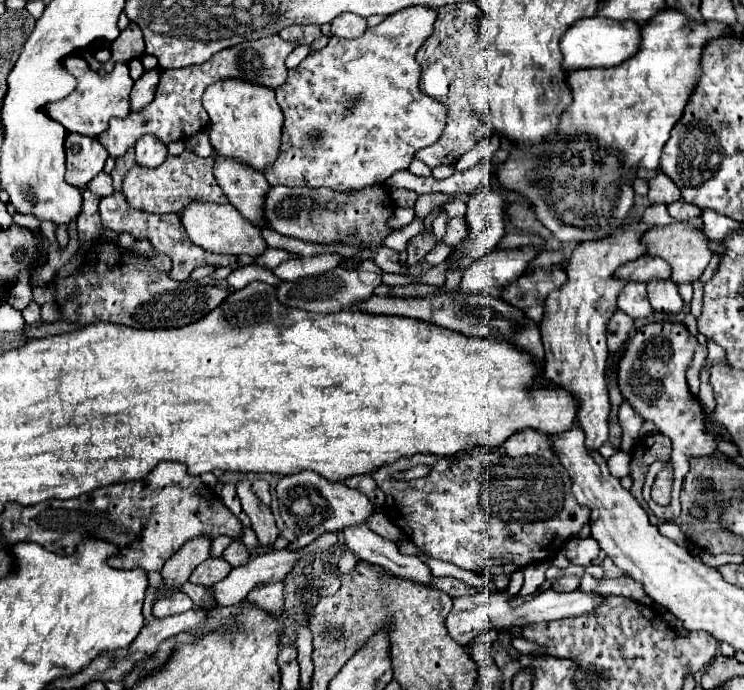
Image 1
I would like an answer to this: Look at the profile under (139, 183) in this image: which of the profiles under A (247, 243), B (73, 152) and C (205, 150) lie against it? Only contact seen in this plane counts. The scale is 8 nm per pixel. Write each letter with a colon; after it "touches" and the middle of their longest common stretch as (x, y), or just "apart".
A: touches (204, 202)
B: apart
C: touches (198, 155)

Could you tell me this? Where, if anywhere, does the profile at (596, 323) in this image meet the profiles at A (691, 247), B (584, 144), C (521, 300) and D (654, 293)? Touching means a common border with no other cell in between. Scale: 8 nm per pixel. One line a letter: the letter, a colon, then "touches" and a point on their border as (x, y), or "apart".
A: touches (641, 242)
B: touches (603, 238)
C: touches (552, 291)
D: apart

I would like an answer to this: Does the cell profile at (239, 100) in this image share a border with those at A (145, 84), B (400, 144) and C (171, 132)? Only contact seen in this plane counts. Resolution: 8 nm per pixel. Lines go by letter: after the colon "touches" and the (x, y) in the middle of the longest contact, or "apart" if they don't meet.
A: apart
B: touches (281, 131)
C: touches (220, 82)

